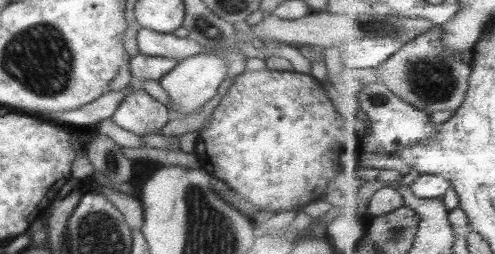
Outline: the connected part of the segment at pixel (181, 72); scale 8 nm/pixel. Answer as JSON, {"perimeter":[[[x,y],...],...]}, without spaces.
{"perimeter":[[[196,54],[180,59],[168,73],[164,74],[158,84],[168,96],[167,109],[170,111],[170,120],[182,118],[185,114],[198,111],[217,93],[216,90],[228,73],[228,62],[220,56]]]}

